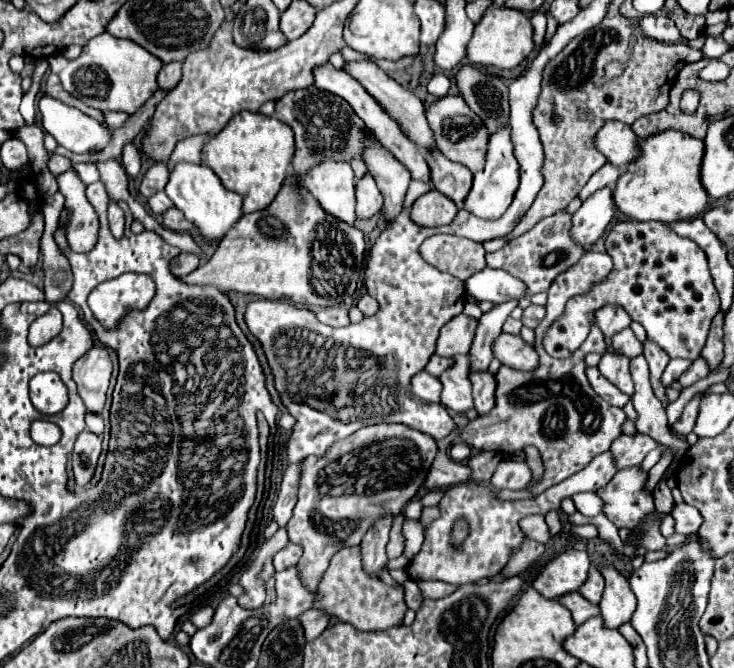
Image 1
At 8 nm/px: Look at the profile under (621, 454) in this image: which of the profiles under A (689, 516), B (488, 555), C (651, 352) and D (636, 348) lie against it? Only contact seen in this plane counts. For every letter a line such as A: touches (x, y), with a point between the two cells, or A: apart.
A: apart
B: touches (614, 460)
C: apart
D: apart

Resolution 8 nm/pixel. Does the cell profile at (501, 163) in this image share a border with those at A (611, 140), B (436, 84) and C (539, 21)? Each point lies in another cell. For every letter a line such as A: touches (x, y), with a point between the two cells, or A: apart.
A: apart
B: apart
C: apart

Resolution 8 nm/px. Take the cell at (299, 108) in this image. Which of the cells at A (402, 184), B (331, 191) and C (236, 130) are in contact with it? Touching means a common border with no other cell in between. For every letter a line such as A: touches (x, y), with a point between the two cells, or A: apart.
A: touches (367, 146)
B: touches (320, 163)
C: touches (293, 140)

